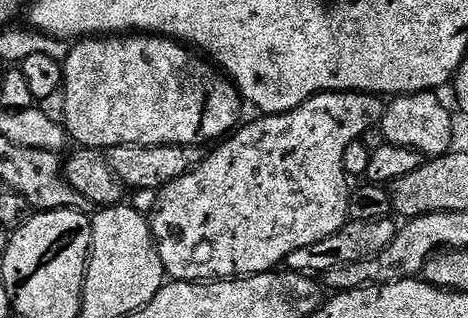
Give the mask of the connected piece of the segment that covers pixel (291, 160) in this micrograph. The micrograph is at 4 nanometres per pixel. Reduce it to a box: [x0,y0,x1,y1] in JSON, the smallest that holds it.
[150,91,385,283]

